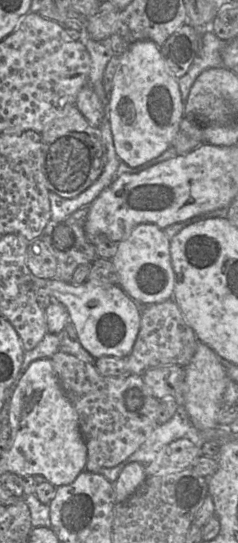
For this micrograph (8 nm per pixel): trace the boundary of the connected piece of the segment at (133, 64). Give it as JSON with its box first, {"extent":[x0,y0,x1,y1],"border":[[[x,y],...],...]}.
{"extent":[108,41,186,168],"border":[[[136,41],[120,55],[113,88],[108,99],[108,116],[116,154],[121,162],[131,168],[138,168],[157,158],[173,145],[180,123],[186,113],[181,100],[178,79],[169,71],[160,47],[153,41]]]}

